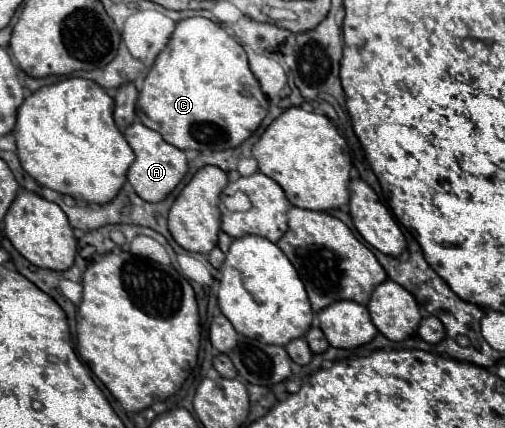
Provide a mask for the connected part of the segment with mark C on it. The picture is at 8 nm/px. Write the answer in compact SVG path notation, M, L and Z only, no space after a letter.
M204 17L182 19L164 51L150 67L144 85L138 95L136 113L148 129L154 129L162 139L178 149L196 149L200 153L224 151L238 147L246 141L262 123L268 113L268 97L262 93L258 79L248 67L248 55L244 47L226 33L226 29Z

